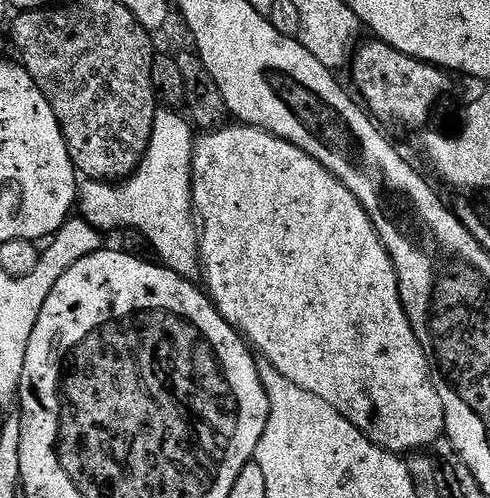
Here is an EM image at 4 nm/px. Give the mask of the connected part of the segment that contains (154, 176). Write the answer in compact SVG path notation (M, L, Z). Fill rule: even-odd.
M175 110L156 111L149 150L137 171L118 182L87 180L77 192L77 212L82 219L104 234L110 234L114 228L114 232L127 228L140 231L160 256L156 257L190 281L201 272L200 229L191 202L191 163L196 139L186 115Z

